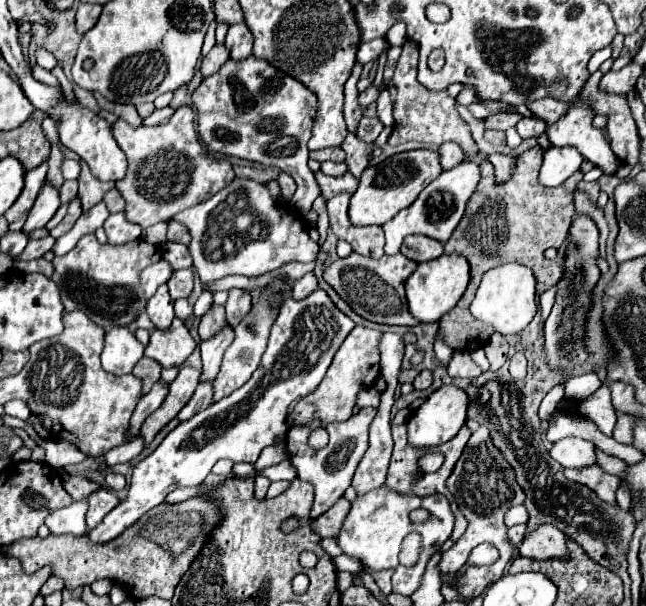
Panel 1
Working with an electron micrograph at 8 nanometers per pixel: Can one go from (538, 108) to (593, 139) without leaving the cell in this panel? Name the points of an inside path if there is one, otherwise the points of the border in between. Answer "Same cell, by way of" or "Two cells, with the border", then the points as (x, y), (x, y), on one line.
Two cells, with the border (549, 126), (555, 124), (557, 121), (560, 121), (561, 118), (564, 118), (569, 113), (569, 110), (572, 109), (573, 104)

